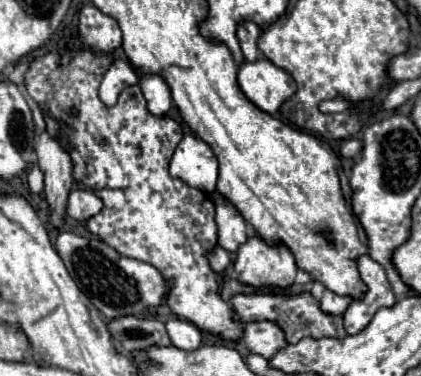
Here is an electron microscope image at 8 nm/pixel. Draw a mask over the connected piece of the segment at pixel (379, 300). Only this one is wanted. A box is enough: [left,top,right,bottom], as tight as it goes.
[344,255,398,335]

